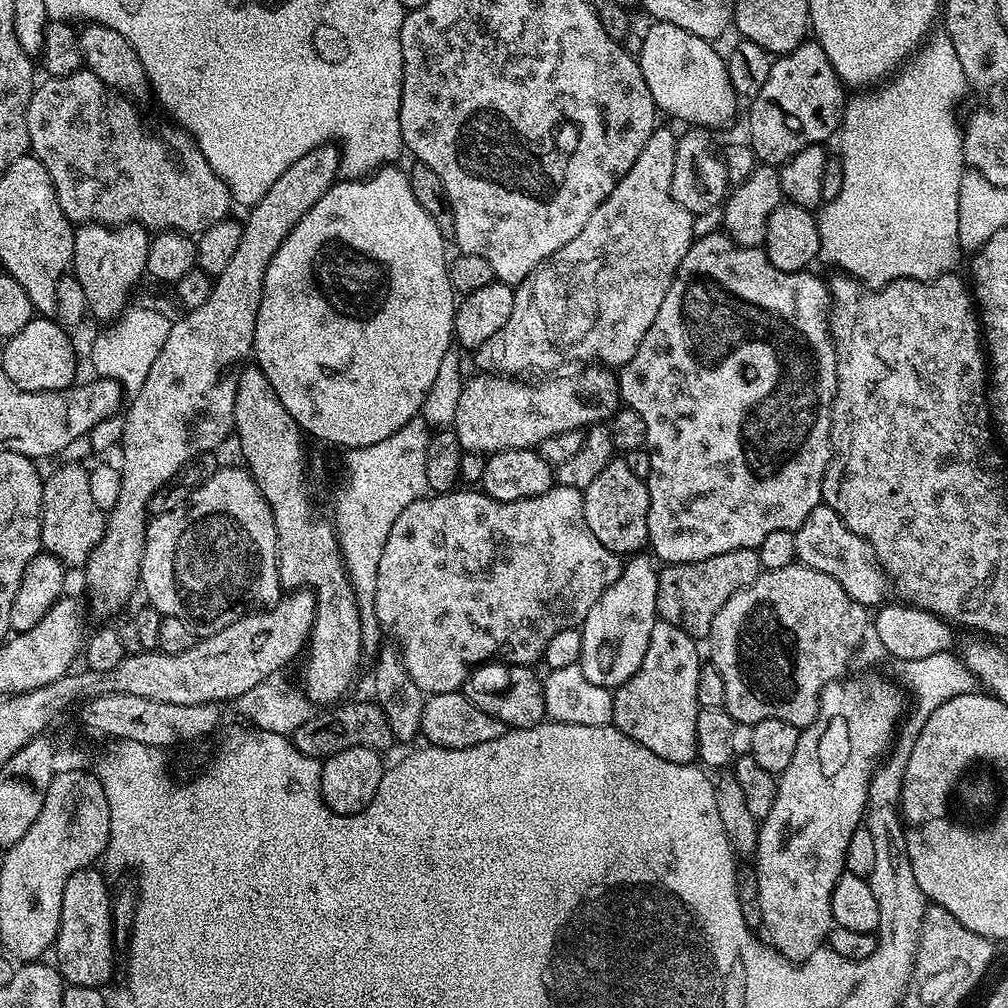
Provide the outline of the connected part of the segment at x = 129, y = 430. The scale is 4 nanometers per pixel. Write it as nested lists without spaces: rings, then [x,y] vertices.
[[[323,144],[310,150],[308,154],[303,154],[287,168],[285,174],[280,174],[277,181],[264,192],[263,198],[257,200],[249,209],[250,214],[243,221],[244,228],[238,251],[226,269],[222,270],[222,274],[215,277],[206,302],[191,309],[184,320],[175,319],[171,323],[162,351],[148,371],[143,386],[133,395],[131,399],[133,402],[123,417],[118,502],[107,513],[103,538],[91,552],[82,569],[82,575],[89,587],[88,606],[91,613],[92,610],[98,616],[108,616],[116,611],[119,613],[134,590],[137,591],[148,521],[147,509],[153,494],[189,461],[215,451],[214,448],[233,433],[234,395],[237,394],[238,378],[235,365],[244,361],[247,356],[249,359],[252,352],[253,330],[258,307],[261,306],[266,266],[270,264],[270,258],[277,253],[278,247],[289,236],[290,230],[309,212],[311,206],[322,198],[326,190],[335,184],[339,177],[340,160],[342,161],[342,152],[337,145]]]

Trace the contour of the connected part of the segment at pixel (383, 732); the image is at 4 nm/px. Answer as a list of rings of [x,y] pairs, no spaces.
[[[348,698],[335,706],[325,707],[306,722],[302,722],[302,726],[298,726],[298,730],[292,732],[292,745],[302,750],[302,754],[313,756],[318,761],[351,748],[372,748],[378,753],[383,753],[384,748],[394,744],[390,722],[386,722],[386,714],[382,714],[380,707],[371,699],[352,699]]]

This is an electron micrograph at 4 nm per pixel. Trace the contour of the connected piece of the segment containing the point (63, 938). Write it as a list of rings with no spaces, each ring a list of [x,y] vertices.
[[[77,874],[66,882],[62,894],[62,918],[53,944],[55,967],[67,985],[103,987],[114,968],[114,902],[106,885],[98,877],[83,880]]]

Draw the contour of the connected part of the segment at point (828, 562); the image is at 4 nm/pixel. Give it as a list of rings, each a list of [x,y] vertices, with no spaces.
[[[822,502],[810,510],[806,522],[802,522],[795,533],[794,550],[799,563],[805,564],[807,568],[822,570],[822,574],[830,574],[830,578],[834,578],[834,582],[838,582],[838,586],[842,586],[842,590],[846,590],[846,594],[850,594],[850,598],[859,604],[880,606],[889,599],[890,581],[876,561],[872,547],[858,534],[854,534],[854,530],[850,530],[846,522],[842,522],[842,518],[830,510],[828,504]]]

